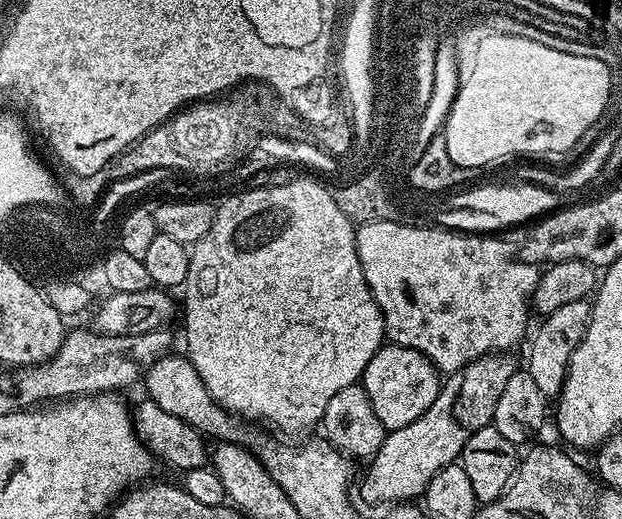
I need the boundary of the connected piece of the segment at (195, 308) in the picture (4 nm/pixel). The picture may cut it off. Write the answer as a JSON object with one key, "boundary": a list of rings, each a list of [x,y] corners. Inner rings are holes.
{"boundary":[[[293,179],[293,180],[291,180],[291,181],[290,181],[290,183],[277,183],[277,184],[275,184],[275,185],[274,185],[274,187],[253,187],[253,188],[251,188],[251,189],[250,189],[250,191],[241,191],[241,192],[239,192],[239,193],[238,193],[238,195],[233,195],[233,196],[231,196],[231,197],[230,197],[230,199],[225,199],[225,200],[223,200],[223,201],[222,201],[222,203],[221,203],[221,207],[220,207],[220,203],[219,203],[219,206],[218,206],[218,207],[217,207],[217,208],[216,208],[216,211],[215,211],[215,214],[214,214],[214,217],[213,217],[213,224],[212,224],[212,225],[211,225],[211,229],[207,229],[207,233],[206,233],[206,234],[205,234],[205,236],[204,236],[204,237],[203,237],[203,238],[201,238],[201,240],[199,240],[199,242],[197,242],[197,243],[194,243],[194,244],[192,244],[192,247],[191,247],[191,250],[190,250],[190,252],[189,252],[189,268],[188,268],[188,269],[187,269],[187,277],[186,277],[186,278],[185,278],[185,281],[184,281],[184,284],[183,284],[183,292],[184,292],[184,291],[185,291],[185,303],[184,303],[184,299],[183,299],[183,319],[184,319],[184,315],[185,315],[185,348],[183,348],[183,351],[184,351],[184,354],[185,354],[185,355],[186,355],[186,356],[187,356],[187,357],[188,357],[188,359],[189,359],[189,360],[190,360],[190,361],[192,361],[192,363],[193,363],[193,364],[194,364],[194,365],[195,365],[195,369],[196,369],[196,370],[197,370],[197,372],[198,372],[198,373],[199,373],[199,377],[203,377],[203,383],[204,383],[204,384],[205,384],[205,385],[207,385],[207,391],[208,391],[208,392],[209,392],[209,393],[211,393],[211,395],[212,395],[212,396],[213,396],[213,397],[215,397],[215,399],[216,399],[216,401],[217,401],[217,403],[218,403],[218,404],[220,404],[220,406],[221,406],[221,407],[225,407],[225,408],[226,408],[226,409],[228,409],[228,410],[229,410],[229,411],[231,411],[231,412],[233,412],[233,414],[234,414],[234,415],[236,415],[236,416],[238,416],[238,417],[240,417],[240,418],[242,418],[242,419],[244,419],[244,420],[246,420],[246,421],[252,421],[252,422],[253,422],[253,423],[254,423],[254,424],[257,424],[257,425],[264,425],[264,426],[265,426],[265,427],[266,427],[266,428],[269,428],[269,429],[272,429],[272,430],[273,430],[273,431],[274,431],[274,432],[277,432],[277,431],[282,431],[282,433],[281,433],[281,432],[277,432],[277,433],[280,433],[280,434],[281,434],[281,435],[282,435],[282,436],[285,436],[285,435],[301,435],[301,434],[302,434],[302,435],[301,435],[301,436],[304,436],[304,435],[305,435],[305,434],[306,434],[306,433],[309,433],[309,432],[305,432],[305,433],[304,433],[304,431],[309,431],[309,430],[311,430],[311,429],[312,429],[312,427],[314,427],[314,428],[316,428],[316,427],[317,427],[317,426],[318,426],[318,424],[320,424],[320,422],[321,422],[321,418],[322,418],[322,417],[323,417],[323,413],[324,413],[324,412],[325,412],[325,410],[326,410],[326,409],[327,409],[327,405],[328,405],[328,403],[329,403],[329,402],[330,402],[330,401],[331,401],[331,397],[335,397],[335,393],[339,393],[339,389],[347,389],[347,385],[351,385],[351,384],[352,384],[352,383],[356,383],[356,382],[358,382],[358,380],[360,380],[360,377],[361,377],[361,375],[362,375],[362,373],[363,373],[363,372],[364,372],[364,371],[365,371],[365,370],[366,370],[366,369],[367,369],[367,361],[371,361],[371,357],[375,357],[375,353],[376,353],[376,352],[377,352],[377,351],[378,351],[378,349],[379,349],[379,348],[381,348],[381,347],[382,347],[382,345],[383,345],[383,344],[384,344],[384,343],[385,343],[385,342],[386,342],[386,339],[387,339],[387,336],[386,336],[386,334],[385,334],[385,322],[384,322],[384,321],[383,321],[383,313],[382,313],[382,312],[381,312],[381,310],[380,310],[380,309],[379,309],[379,305],[378,305],[378,304],[377,304],[377,302],[376,302],[376,301],[375,301],[375,297],[374,297],[374,296],[373,296],[373,294],[372,294],[372,293],[371,293],[371,289],[370,289],[370,288],[369,288],[369,286],[368,286],[368,285],[367,285],[367,281],[366,281],[366,280],[365,280],[365,278],[364,278],[364,277],[363,277],[363,265],[359,265],[359,253],[358,253],[358,252],[357,252],[357,232],[356,232],[356,230],[355,230],[355,223],[354,223],[354,222],[353,222],[353,221],[352,221],[352,220],[350,220],[350,219],[349,219],[349,218],[348,218],[348,217],[347,217],[347,216],[345,216],[345,215],[344,215],[344,213],[343,213],[343,209],[341,209],[341,208],[340,208],[340,207],[339,207],[339,205],[337,205],[337,204],[336,204],[336,203],[335,203],[335,199],[334,199],[334,198],[333,198],[333,196],[332,196],[332,193],[331,193],[331,191],[330,191],[330,188],[329,188],[329,187],[328,187],[328,186],[326,186],[326,185],[325,185],[325,187],[324,187],[324,185],[323,185],[323,184],[321,184],[321,183],[316,183],[316,181],[315,181],[315,180],[313,180],[313,179]]]}

